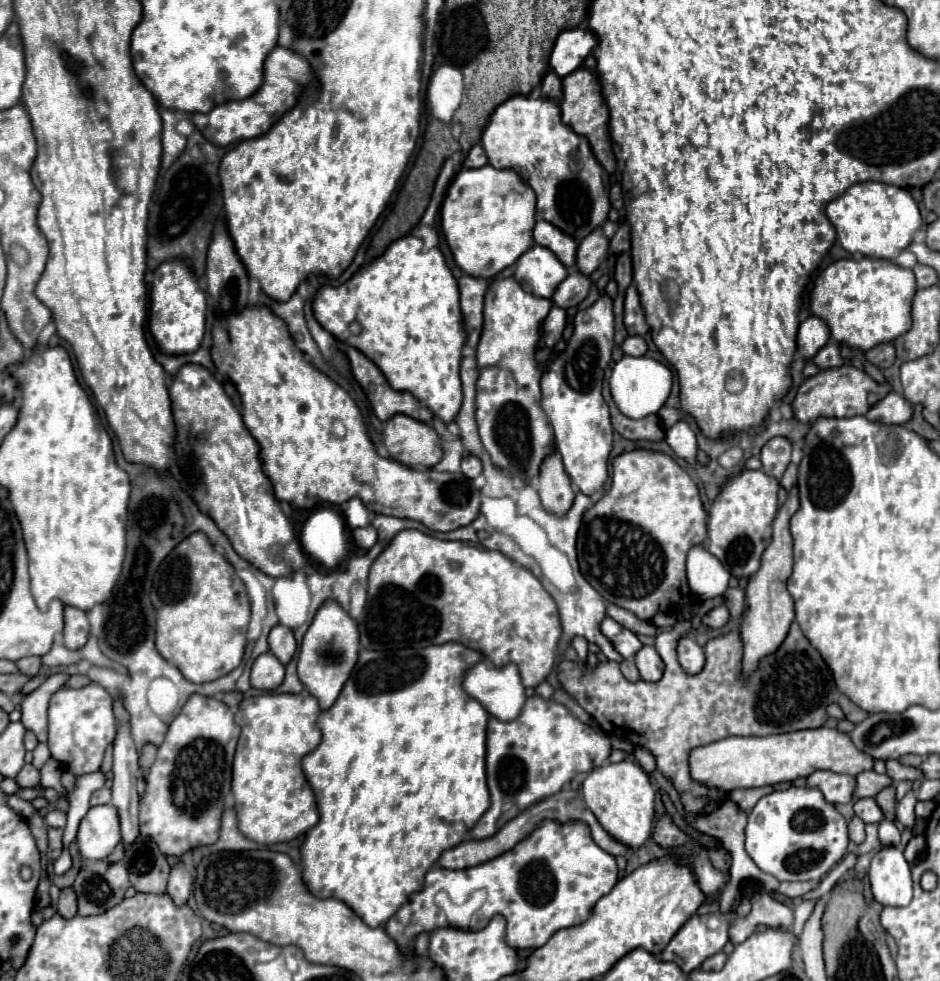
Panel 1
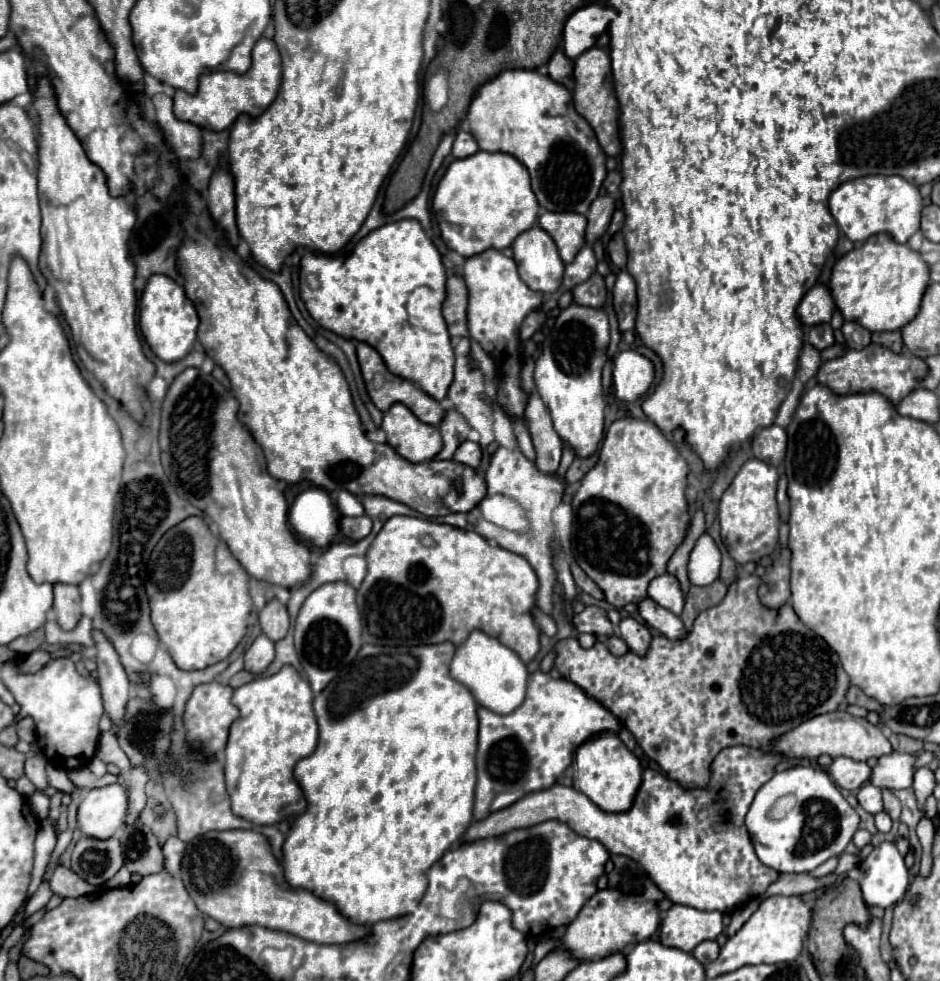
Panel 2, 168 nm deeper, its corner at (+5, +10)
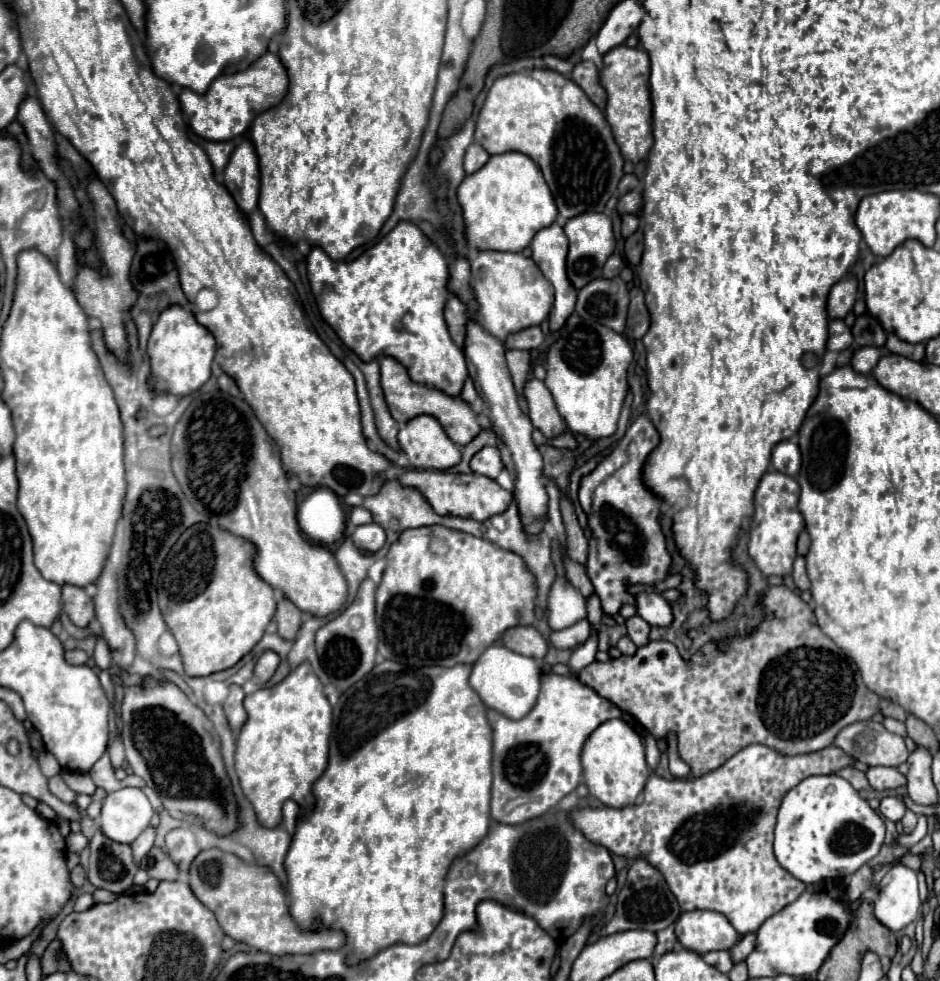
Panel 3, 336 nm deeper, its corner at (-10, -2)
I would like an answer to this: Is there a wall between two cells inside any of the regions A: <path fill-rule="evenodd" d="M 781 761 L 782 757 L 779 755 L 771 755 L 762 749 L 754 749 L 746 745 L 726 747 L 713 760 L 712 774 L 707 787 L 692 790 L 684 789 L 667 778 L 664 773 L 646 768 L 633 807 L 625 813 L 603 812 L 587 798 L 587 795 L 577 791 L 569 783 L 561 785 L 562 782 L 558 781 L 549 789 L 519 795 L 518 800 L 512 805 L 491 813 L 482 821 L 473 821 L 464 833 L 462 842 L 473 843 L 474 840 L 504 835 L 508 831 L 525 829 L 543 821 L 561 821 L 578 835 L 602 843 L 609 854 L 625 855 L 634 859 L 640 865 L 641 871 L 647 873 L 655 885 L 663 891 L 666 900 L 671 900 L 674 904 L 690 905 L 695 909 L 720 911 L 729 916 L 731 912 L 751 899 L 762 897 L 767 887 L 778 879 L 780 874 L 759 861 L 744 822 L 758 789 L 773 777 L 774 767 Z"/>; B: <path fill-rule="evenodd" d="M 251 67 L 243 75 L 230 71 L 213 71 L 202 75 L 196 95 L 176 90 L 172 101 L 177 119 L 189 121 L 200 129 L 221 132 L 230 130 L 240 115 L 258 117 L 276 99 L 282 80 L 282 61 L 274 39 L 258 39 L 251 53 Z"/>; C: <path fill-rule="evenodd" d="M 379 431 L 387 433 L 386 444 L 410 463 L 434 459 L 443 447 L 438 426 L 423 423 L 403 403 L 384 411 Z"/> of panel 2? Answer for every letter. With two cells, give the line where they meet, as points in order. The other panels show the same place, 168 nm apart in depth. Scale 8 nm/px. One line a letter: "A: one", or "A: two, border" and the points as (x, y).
A: one
B: one
C: one

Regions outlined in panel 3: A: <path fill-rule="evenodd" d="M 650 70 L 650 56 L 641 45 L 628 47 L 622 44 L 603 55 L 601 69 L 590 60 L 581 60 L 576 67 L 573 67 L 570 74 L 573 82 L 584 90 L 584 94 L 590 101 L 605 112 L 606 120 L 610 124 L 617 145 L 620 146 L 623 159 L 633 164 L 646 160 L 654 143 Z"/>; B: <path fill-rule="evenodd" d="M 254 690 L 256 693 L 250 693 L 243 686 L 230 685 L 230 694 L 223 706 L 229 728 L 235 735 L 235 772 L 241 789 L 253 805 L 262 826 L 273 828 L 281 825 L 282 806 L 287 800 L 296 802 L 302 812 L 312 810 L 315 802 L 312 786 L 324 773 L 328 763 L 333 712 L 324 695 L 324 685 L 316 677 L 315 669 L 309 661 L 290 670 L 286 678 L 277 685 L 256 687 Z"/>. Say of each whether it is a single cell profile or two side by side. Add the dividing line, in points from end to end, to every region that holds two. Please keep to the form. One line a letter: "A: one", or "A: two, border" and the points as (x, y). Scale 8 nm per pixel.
A: two, border (599, 69), (600, 82), (606, 91), (605, 111)
B: two, border (246, 691), (242, 699), (246, 718), (235, 735)

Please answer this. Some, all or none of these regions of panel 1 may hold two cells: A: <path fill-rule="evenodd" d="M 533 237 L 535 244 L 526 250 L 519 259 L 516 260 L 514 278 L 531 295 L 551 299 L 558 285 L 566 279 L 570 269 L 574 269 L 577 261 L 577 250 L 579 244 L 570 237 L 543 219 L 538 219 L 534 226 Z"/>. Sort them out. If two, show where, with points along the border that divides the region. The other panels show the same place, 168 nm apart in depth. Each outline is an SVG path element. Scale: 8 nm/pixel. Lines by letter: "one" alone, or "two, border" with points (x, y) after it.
A: two, border (535, 244), (546, 246), (569, 269)

